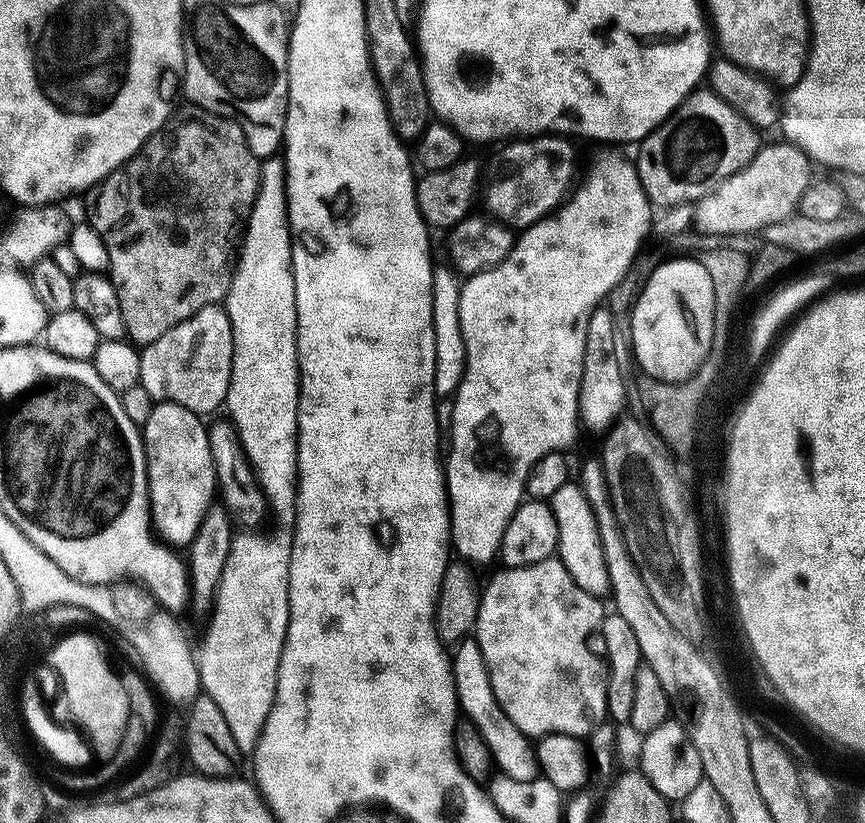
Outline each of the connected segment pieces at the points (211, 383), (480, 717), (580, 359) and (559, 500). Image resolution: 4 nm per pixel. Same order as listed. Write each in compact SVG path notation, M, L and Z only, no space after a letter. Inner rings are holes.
M211 304L198 314L186 318L186 322L178 322L162 338L143 345L140 353L140 383L153 401L177 404L190 410L196 416L207 417L207 412L212 412L216 407L223 405L228 399L230 374L232 373L232 323L227 311L220 304Z
M468 638L459 645L460 648L451 657L452 673L456 682L456 698L458 708L466 715L467 723L474 725L482 734L484 744L488 747L491 759L500 767L499 771L505 776L514 778L514 782L530 782L541 775L540 763L536 761L536 750L533 741L524 736L506 718L502 706L494 698L494 690L490 686L490 678L486 670L486 662L482 658L482 650L475 639ZM461 647L461 648L460 648Z
M600 156L592 165L588 168L588 173L584 176L584 181L577 183L575 187L571 189L570 195L564 200L558 208L556 208L554 214L549 214L541 218L536 224L531 224L526 229L523 229L515 237L510 254L504 259L501 264L494 266L488 272L479 272L477 276L469 276L460 285L460 301L458 302L458 322L462 326L462 342L466 346L466 366L464 367L464 377L462 382L457 386L454 399L453 399L453 420L452 428L450 431L450 438L452 438L452 449L447 449L446 452L446 487L448 490L448 511L452 513L452 547L457 557L465 558L471 561L473 565L479 566L479 564L488 564L493 559L497 559L500 551L500 543L502 542L502 534L506 530L506 526L510 522L510 518L514 514L514 510L518 510L518 506L525 499L526 489L528 487L528 476L532 472L532 467L538 463L546 454L551 452L564 452L568 450L568 447L576 440L576 428L580 424L580 387L582 386L582 366L584 365L584 355L586 354L586 330L588 329L588 323L592 317L592 312L598 307L601 307L605 303L604 300L616 287L620 284L620 279L627 274L632 268L632 263L636 260L636 255L640 252L640 247L644 244L644 239L650 236L652 231L654 205L648 196L644 192L642 182L638 178L636 173L636 165L631 159L628 160L624 156Z
M569 482L562 486L562 490L558 490L558 494L552 496L550 503L558 522L558 559L566 566L574 582L578 582L582 590L586 590L586 594L597 598L604 598L604 595L607 597L611 589L610 574L607 573L606 558L603 556L599 527L586 494L579 483Z

